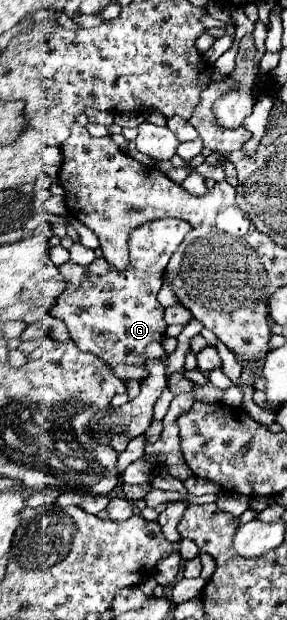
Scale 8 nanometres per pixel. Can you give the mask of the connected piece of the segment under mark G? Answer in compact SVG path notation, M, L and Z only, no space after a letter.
M160 218L134 228L128 236L130 264L122 272L110 266L104 258L96 258L88 266L80 266L72 260L60 266L60 274L66 278L66 290L64 296L60 296L60 304L56 304L50 310L50 316L60 318L68 326L70 338L78 344L80 350L100 356L104 362L110 364L114 374L122 380L142 380L148 376L148 370L144 368L148 360L168 358L168 352L162 348L162 338L166 336L164 308L156 300L156 294L160 292L164 270L170 256L174 254L174 250L180 246L180 242L188 232L190 232L190 224L184 224L184 220L176 220L176 218Z

